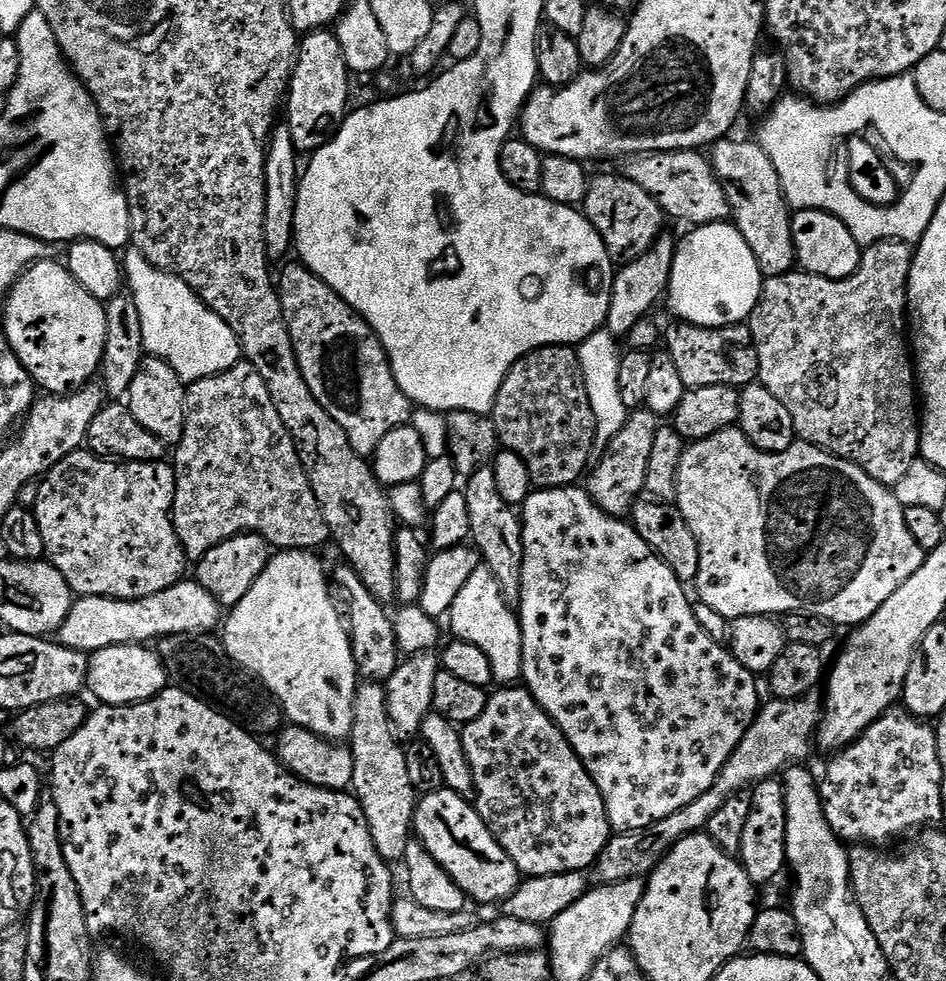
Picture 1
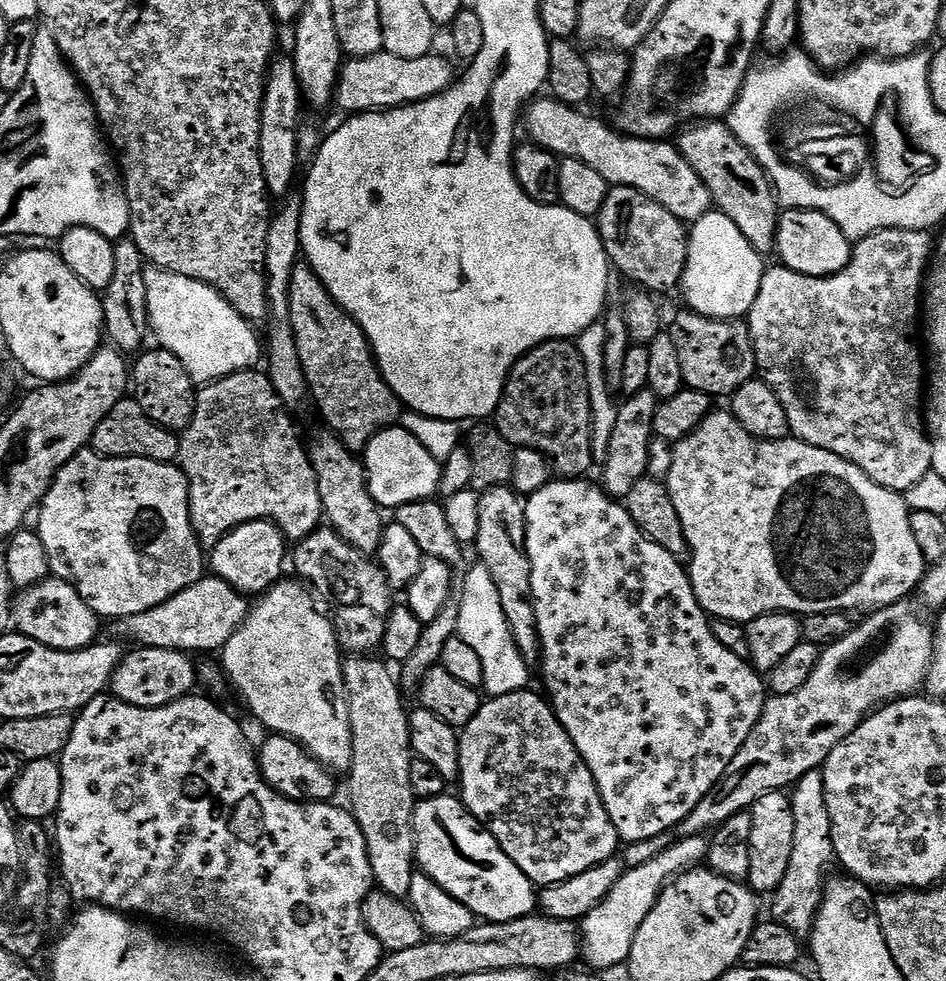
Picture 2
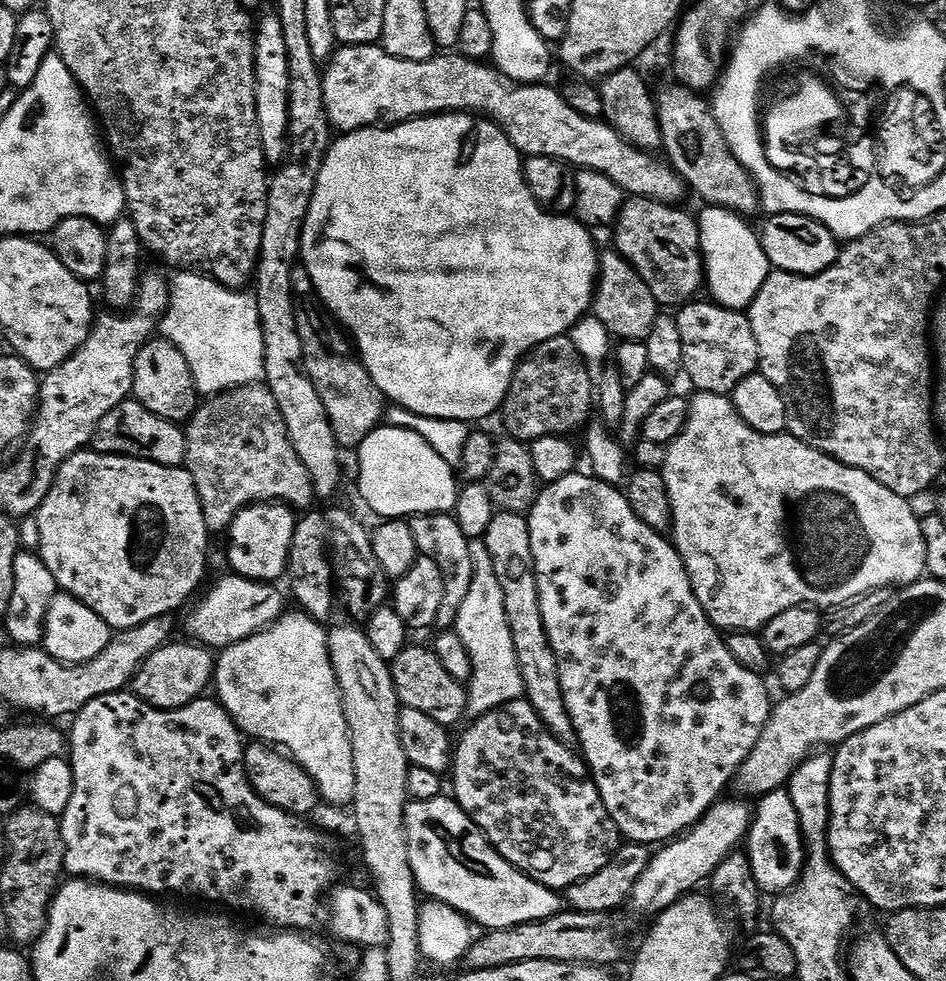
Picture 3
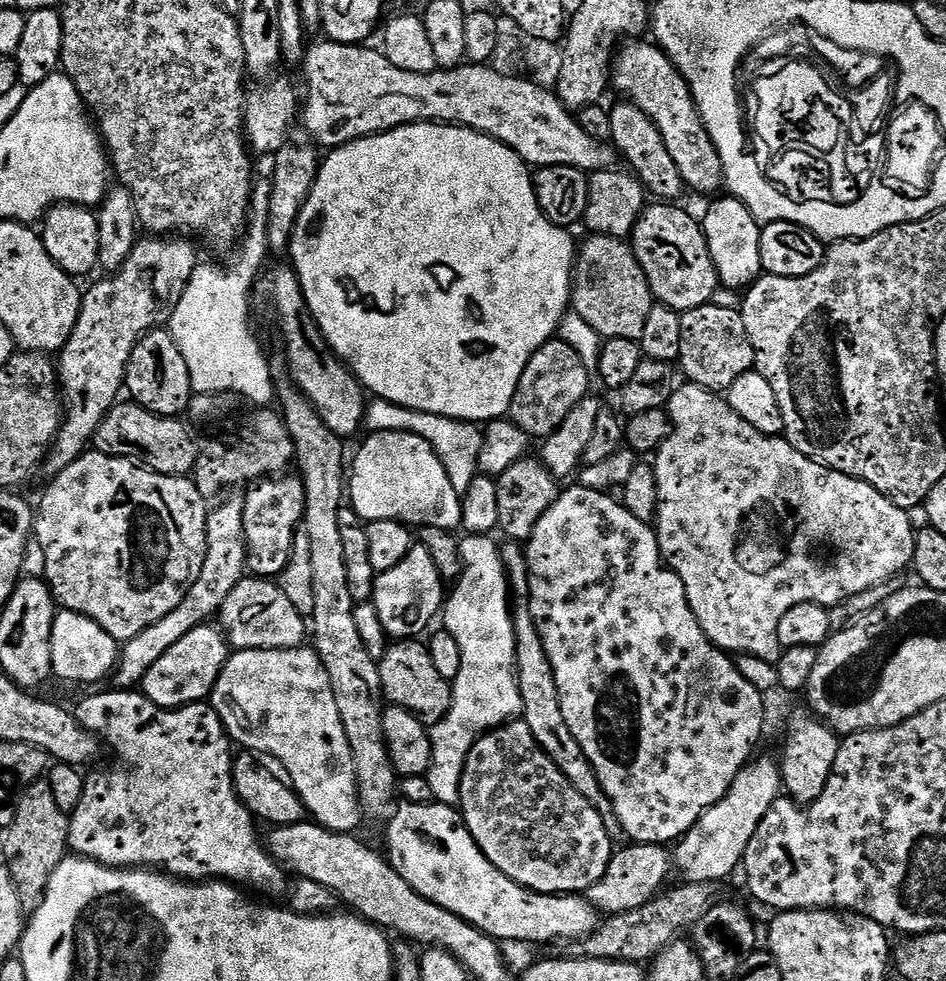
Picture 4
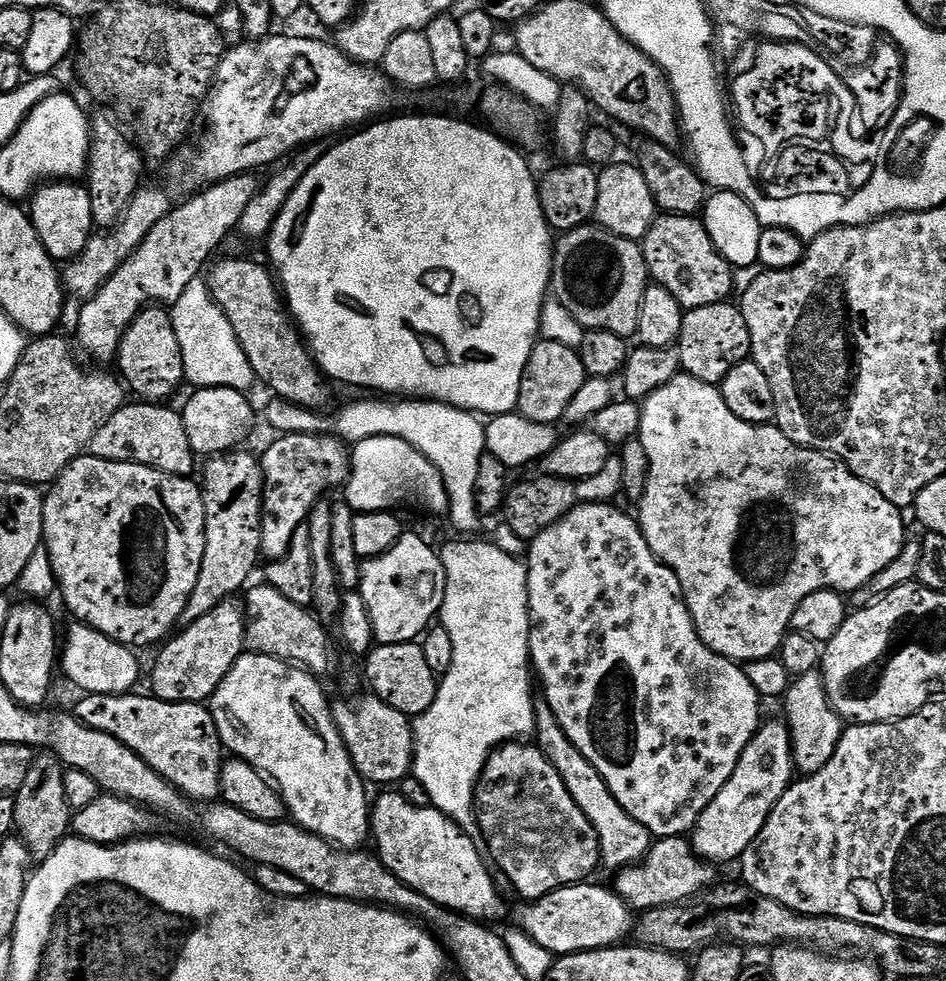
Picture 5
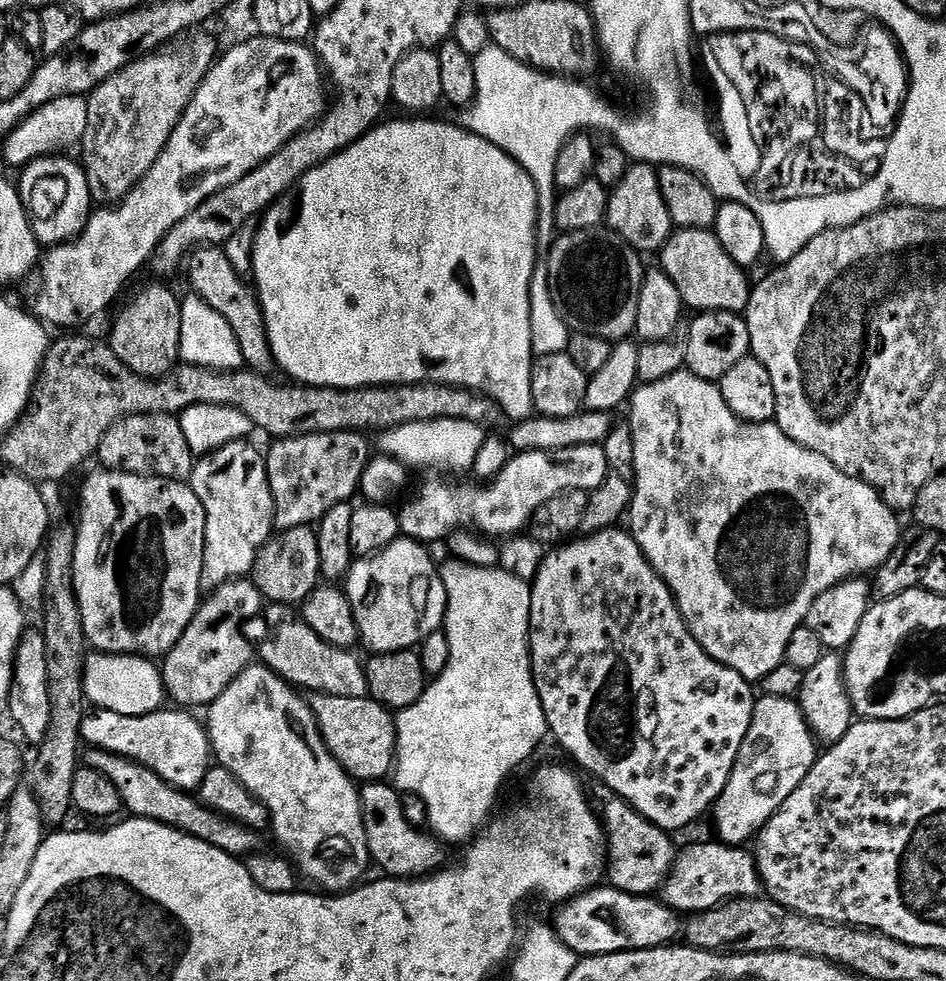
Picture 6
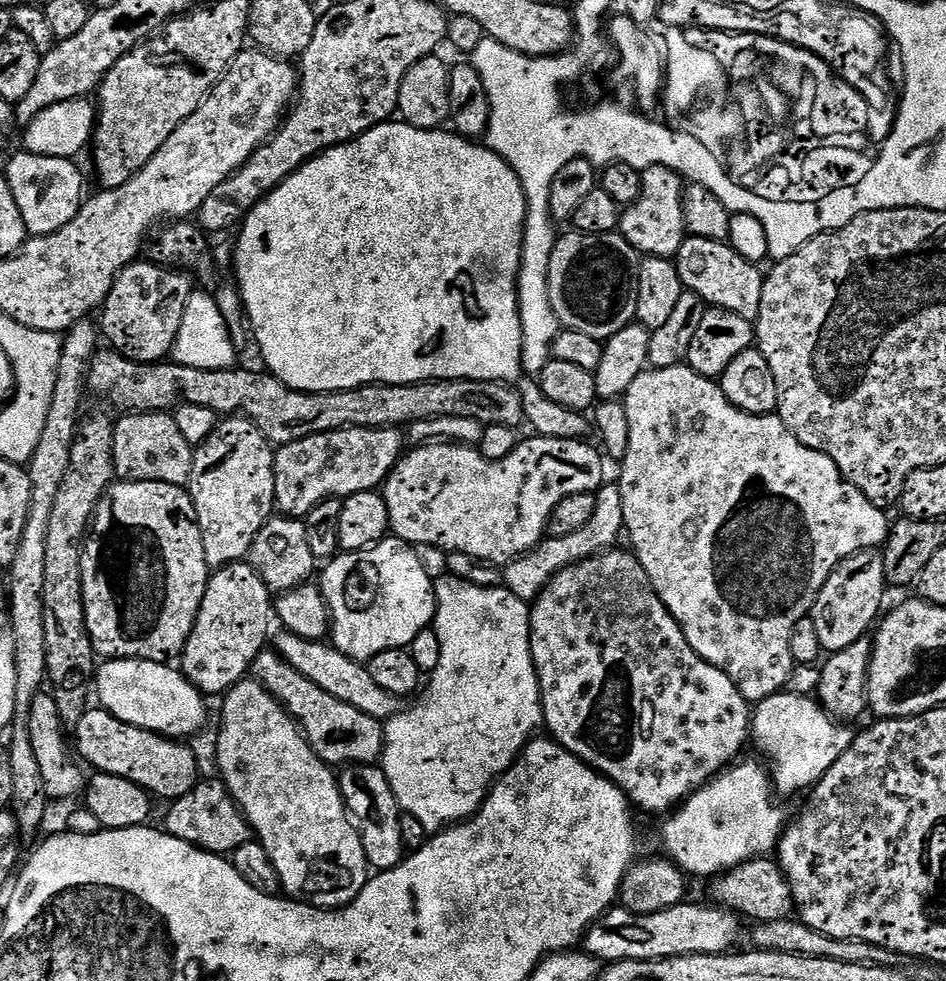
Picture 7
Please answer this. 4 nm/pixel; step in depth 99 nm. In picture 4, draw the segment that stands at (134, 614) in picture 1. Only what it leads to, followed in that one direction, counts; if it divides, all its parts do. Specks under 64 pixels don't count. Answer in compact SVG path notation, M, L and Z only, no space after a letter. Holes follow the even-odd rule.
M249 575L230 590L230 598L220 607L218 624L233 649L254 648L269 652L275 648L298 648L306 640L306 620L286 598L279 583Z

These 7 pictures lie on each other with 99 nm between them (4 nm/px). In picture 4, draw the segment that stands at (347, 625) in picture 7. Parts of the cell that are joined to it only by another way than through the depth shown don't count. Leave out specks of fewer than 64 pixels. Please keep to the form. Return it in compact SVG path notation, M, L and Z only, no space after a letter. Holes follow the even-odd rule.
M413 546L402 562L393 568L385 568L376 577L371 603L382 618L382 626L389 637L406 640L419 637L419 632L428 628L432 619L441 615L446 599L446 584L440 579L440 572L434 566L434 558L423 546Z

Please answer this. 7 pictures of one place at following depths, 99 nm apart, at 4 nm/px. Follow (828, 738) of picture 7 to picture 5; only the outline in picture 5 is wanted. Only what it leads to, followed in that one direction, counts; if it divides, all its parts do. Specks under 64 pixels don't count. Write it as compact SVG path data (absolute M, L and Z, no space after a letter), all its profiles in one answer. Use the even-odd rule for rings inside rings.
M780 718L769 724L768 721L761 723L754 738L750 738L746 750L742 750L742 758L738 758L734 774L730 774L726 786L722 786L710 806L706 806L691 833L690 843L695 848L696 855L717 865L724 864L727 860L739 861L750 842L758 838L778 798L782 798L793 780L792 739L788 733L788 725Z

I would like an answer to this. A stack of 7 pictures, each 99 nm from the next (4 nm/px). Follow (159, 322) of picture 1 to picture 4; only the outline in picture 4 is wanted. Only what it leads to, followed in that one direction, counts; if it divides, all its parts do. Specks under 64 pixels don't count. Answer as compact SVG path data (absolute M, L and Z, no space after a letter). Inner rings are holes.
M267 183L255 185L246 231L235 249L236 260L228 264L228 272L216 264L197 263L172 315L170 331L178 350L182 350L182 358L186 358L186 370L190 370L193 393L206 396L231 394L236 398L245 396L253 400L256 406L271 405L277 395L278 388L274 380L272 384L272 368L248 321L248 295L252 292L252 283L260 267L270 257L269 191Z

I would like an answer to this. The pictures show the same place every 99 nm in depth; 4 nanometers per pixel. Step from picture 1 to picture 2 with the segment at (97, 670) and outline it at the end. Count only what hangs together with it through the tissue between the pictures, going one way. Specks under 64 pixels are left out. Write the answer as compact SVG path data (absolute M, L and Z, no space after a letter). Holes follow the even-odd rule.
M136 646L131 649L133 652L121 655L120 664L114 670L110 692L115 699L126 702L130 706L139 708L161 708L174 701L189 695L197 687L196 683L196 664L193 657L186 652L175 652L165 648L145 648Z

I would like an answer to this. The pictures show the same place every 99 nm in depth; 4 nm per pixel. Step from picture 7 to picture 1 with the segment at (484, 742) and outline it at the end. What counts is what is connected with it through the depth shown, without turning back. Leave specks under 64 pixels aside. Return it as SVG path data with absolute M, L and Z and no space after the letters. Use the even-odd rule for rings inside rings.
M480 567L470 574L470 582L462 586L458 598L454 598L454 606L450 613L452 620L452 636L458 640L470 642L470 646L478 646L486 659L490 661L492 679L497 685L512 686L522 676L522 630L519 615L513 605L504 597L504 589L500 580L490 569Z

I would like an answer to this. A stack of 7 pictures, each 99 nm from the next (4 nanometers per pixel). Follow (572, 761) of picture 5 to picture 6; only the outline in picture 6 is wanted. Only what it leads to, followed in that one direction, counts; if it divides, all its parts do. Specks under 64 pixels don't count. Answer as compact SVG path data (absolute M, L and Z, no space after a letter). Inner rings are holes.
M619 806L602 816L602 827L606 837L606 880L619 892L631 896L647 896L659 893L668 879L678 851L672 845L673 837L656 824L641 816L639 812Z

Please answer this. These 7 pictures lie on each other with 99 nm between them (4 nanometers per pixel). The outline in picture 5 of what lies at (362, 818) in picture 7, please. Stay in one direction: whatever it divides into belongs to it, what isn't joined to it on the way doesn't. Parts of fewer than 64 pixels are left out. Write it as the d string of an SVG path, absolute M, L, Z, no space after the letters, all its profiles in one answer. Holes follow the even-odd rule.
M384 790L381 792L384 792L384 793L382 793L381 796L377 798L377 800L375 797L374 803L371 805L371 808L370 808L370 832L371 832L371 835L374 837L374 840L375 840L375 836L376 836L376 848L377 849L375 848L375 851L378 853L380 861L382 861L383 864L385 864L390 869L390 871L392 871L394 873L394 875L399 880L401 880L402 883L404 883L406 886L410 886L416 892L421 892L426 898L430 898L433 902L435 902L435 904L439 904L441 908L447 908L457 914L463 914L465 917L471 918L477 922L492 922L492 921L488 921L488 920L498 919L499 916L502 915L504 912L504 900L502 897L500 897L500 892L498 889L496 889L496 884L494 881L492 881L492 876L490 873L488 873L487 866L484 865L485 857L482 855L482 852L481 852L482 857L480 857L480 852L478 849L476 849L475 842L472 841L470 837L468 837L469 833L467 831L465 831L465 829L462 829L459 826L457 826L457 824L454 821L452 821L451 818L448 817L446 814L442 814L441 812L439 812L439 810L437 808L433 808L431 806L416 807L416 806L412 805L410 802L408 802L406 800L406 798L400 796L399 791L396 791L396 790Z

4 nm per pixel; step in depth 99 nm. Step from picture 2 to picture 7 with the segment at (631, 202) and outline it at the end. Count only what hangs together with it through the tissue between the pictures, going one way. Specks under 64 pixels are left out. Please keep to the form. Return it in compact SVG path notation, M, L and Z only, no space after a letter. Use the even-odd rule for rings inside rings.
M685 235L682 246L676 251L674 263L685 289L698 294L705 305L737 312L742 314L742 318L753 322L758 318L764 277L758 274L756 265L742 258L742 254L735 252L731 244L723 240Z

